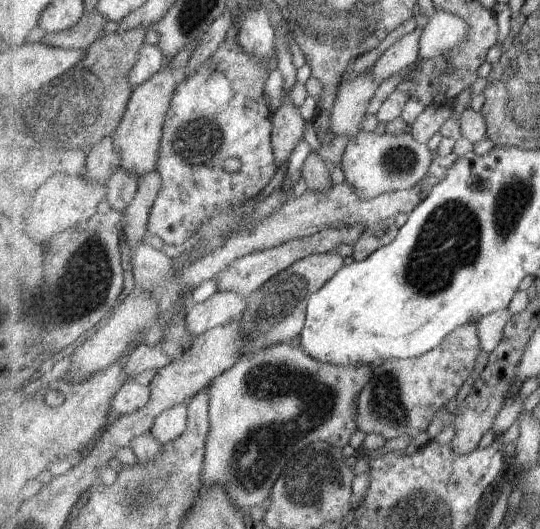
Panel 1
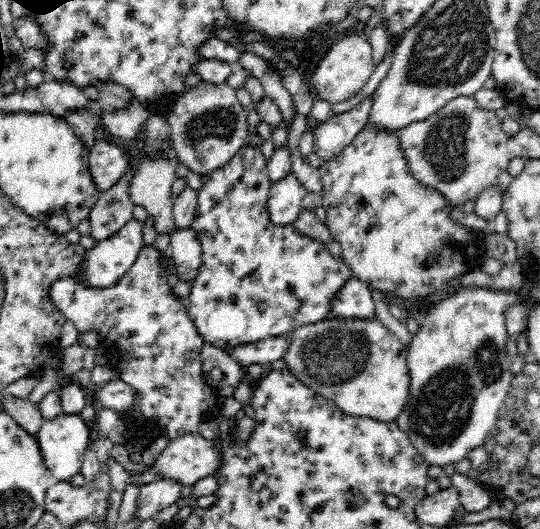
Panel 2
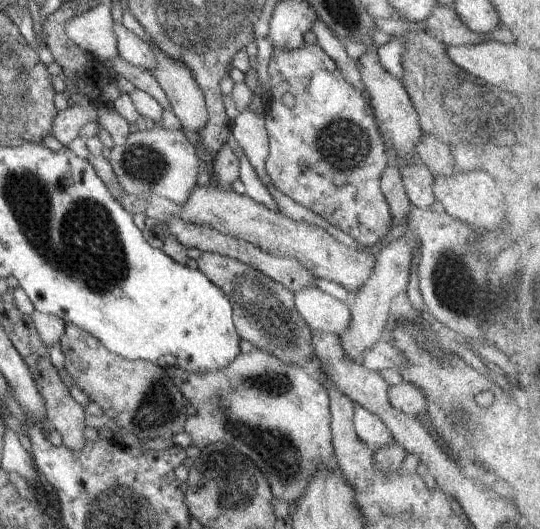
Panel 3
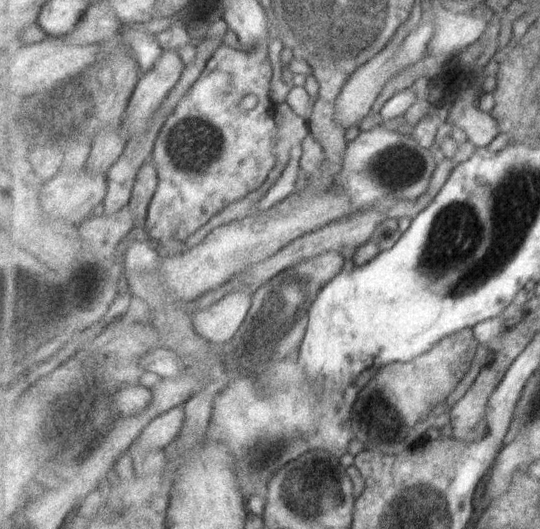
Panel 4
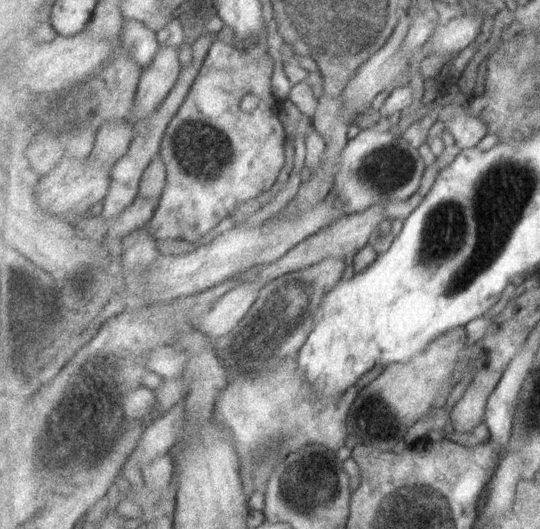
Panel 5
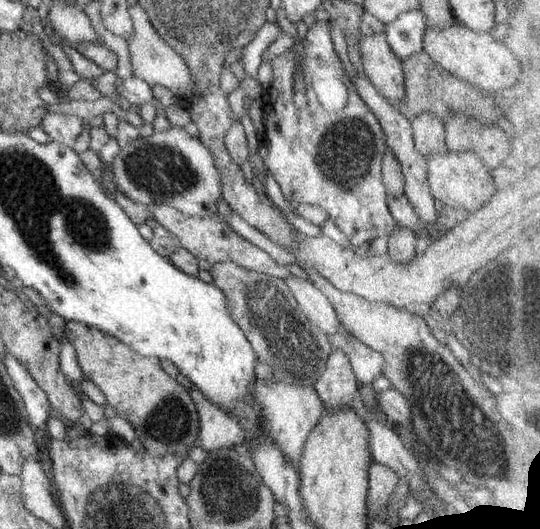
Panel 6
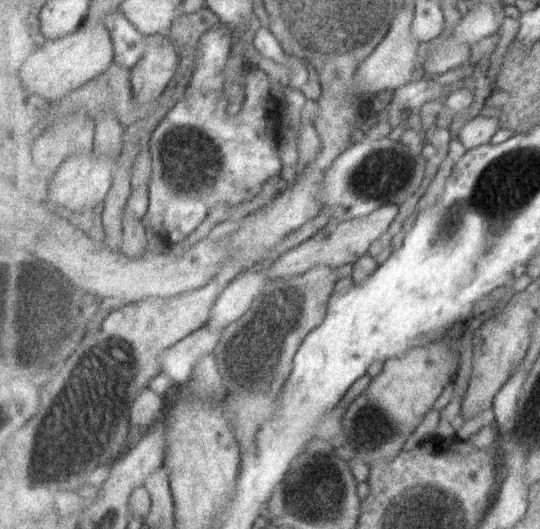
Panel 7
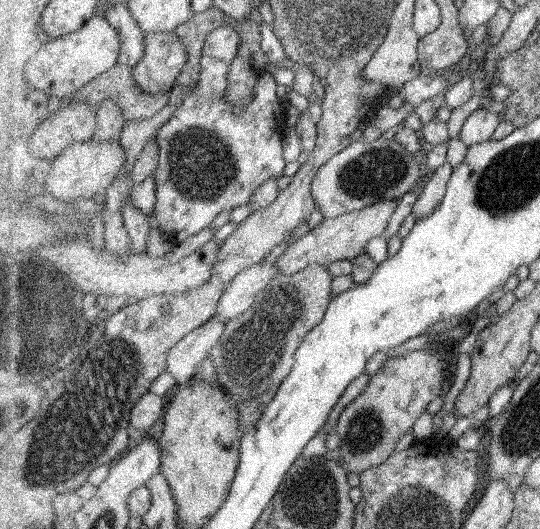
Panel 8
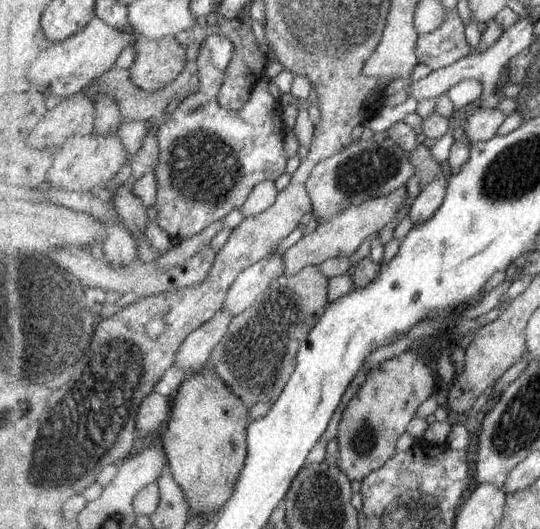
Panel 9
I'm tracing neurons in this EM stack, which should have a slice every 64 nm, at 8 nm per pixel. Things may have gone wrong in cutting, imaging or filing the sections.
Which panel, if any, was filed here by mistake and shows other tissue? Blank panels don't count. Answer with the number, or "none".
2

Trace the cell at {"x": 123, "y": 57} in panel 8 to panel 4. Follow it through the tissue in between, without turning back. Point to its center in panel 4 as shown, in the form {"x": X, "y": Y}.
{"x": 147, "y": 50}

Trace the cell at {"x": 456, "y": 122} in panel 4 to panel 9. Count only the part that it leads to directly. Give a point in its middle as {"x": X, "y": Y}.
{"x": 484, "y": 126}

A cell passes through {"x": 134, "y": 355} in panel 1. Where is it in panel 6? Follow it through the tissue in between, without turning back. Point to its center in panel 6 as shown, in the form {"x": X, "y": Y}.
{"x": 365, "y": 364}

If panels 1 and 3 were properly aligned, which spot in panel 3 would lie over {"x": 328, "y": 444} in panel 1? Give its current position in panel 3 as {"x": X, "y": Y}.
{"x": 211, "y": 444}

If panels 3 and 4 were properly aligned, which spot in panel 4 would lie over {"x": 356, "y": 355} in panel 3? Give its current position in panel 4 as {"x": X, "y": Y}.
{"x": 184, "y": 361}

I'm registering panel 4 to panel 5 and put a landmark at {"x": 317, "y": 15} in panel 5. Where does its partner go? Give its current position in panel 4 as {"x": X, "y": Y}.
{"x": 312, "y": 22}

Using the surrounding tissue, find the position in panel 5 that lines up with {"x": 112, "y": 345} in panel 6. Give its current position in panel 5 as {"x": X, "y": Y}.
{"x": 425, "y": 350}

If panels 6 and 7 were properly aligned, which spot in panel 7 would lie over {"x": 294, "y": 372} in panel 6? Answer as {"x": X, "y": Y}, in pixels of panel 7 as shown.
{"x": 252, "y": 373}

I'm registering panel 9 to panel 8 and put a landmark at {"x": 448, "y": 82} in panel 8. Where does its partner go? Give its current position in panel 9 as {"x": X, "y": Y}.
{"x": 450, "y": 80}

